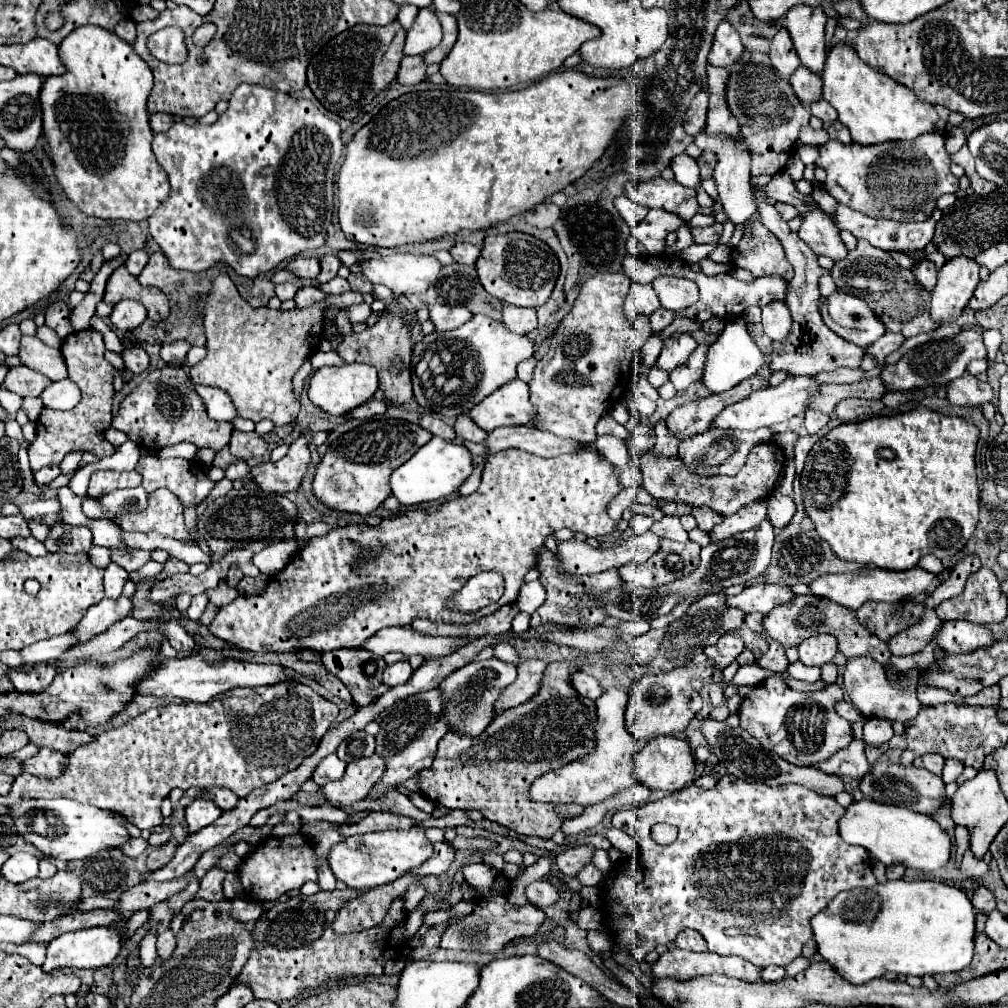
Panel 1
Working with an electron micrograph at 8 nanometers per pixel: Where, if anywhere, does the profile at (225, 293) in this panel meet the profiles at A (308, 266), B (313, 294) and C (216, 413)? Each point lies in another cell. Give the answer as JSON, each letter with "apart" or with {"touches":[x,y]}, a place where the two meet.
{"A":"apart","B":{"touches":[310,305]},"C":{"touches":[223,391]}}

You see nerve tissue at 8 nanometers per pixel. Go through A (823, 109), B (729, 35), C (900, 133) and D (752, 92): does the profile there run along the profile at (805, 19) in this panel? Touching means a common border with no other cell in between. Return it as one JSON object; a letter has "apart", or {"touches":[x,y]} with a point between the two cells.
{"A":"apart","B":"apart","C":{"touches":[825,60]},"D":"apart"}

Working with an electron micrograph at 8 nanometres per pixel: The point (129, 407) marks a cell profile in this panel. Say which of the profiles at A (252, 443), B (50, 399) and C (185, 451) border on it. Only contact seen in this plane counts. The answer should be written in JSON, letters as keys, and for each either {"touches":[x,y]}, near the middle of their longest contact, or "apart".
{"A":{"touches":[230,436]},"B":"apart","C":{"touches":[178,443]}}

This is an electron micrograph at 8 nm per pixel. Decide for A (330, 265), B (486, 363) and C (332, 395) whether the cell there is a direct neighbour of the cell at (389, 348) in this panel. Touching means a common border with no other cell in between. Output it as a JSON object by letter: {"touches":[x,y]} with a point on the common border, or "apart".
{"A":"apart","B":{"touches":[410,370]},"C":{"touches":[369,365]}}

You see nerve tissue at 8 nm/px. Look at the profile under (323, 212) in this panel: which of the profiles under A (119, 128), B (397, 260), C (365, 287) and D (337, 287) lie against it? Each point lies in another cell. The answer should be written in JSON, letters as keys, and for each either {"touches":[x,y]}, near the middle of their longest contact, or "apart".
{"A":{"touches":[165,173]},"B":"apart","C":"apart","D":"apart"}

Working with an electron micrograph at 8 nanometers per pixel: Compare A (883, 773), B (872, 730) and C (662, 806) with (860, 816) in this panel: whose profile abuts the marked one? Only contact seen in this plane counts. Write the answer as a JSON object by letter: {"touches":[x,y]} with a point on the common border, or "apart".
{"A":{"touches":[897,805]},"B":"apart","C":{"touches":[850,843]}}

